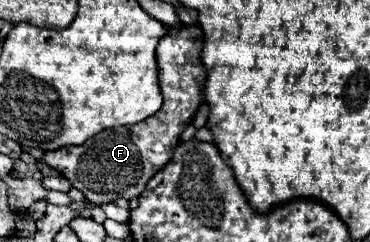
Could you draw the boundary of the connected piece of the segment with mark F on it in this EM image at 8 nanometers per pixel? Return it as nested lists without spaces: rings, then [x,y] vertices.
[[[183,24],[179,28],[169,26],[167,34],[155,50],[159,66],[159,86],[163,92],[161,110],[135,126],[103,130],[81,146],[67,146],[45,152],[43,162],[55,168],[61,176],[65,176],[93,204],[101,206],[117,198],[137,198],[145,190],[151,176],[171,160],[173,148],[179,144],[181,132],[191,124],[197,108],[203,102],[205,66],[199,58],[201,48],[203,32],[197,24]]]

